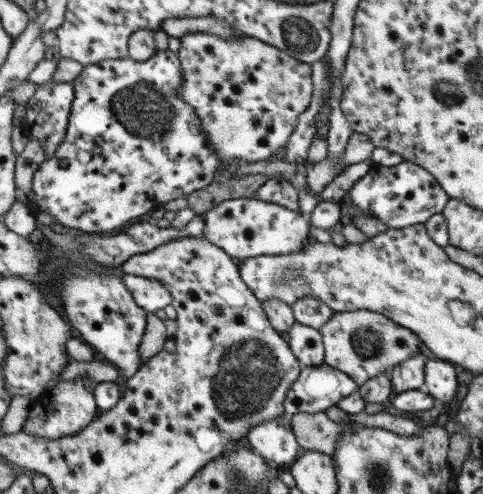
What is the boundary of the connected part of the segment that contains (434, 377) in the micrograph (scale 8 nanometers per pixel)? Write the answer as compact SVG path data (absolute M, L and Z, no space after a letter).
M429 357L424 367L425 391L436 400L450 402L458 390L454 365L449 361Z

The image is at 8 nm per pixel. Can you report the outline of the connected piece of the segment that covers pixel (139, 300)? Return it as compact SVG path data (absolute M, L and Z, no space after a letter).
M124 273L122 281L133 295L135 304L146 309L146 312L155 313L172 302L170 291L156 279Z

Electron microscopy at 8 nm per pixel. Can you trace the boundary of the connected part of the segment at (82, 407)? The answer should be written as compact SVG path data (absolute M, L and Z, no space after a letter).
M85 375L84 378L78 376L76 380L66 380L66 382L60 382L49 390L44 390L33 399L22 431L50 440L58 440L62 436L80 432L90 424L90 421L96 416L96 412L100 411L95 403L94 389L96 385L97 382Z

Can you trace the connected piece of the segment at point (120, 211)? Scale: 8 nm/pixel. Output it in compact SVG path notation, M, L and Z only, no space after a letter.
M169 49L157 51L149 60L138 62L129 57L118 60L102 60L96 64L89 64L82 69L82 73L73 81L75 98L72 102L72 108L66 129L64 141L58 145L55 154L51 158L44 160L32 179L31 198L32 207L35 211L46 212L48 216L54 218L55 223L62 224L70 228L71 232L83 231L88 234L108 234L108 232L124 231L129 226L130 220L140 218L142 214L154 210L160 205L166 205L170 200L176 198L185 198L190 193L198 189L206 188L215 178L218 168L218 155L216 155L206 141L200 120L196 110L190 104L182 100L181 88L181 62L179 56Z

